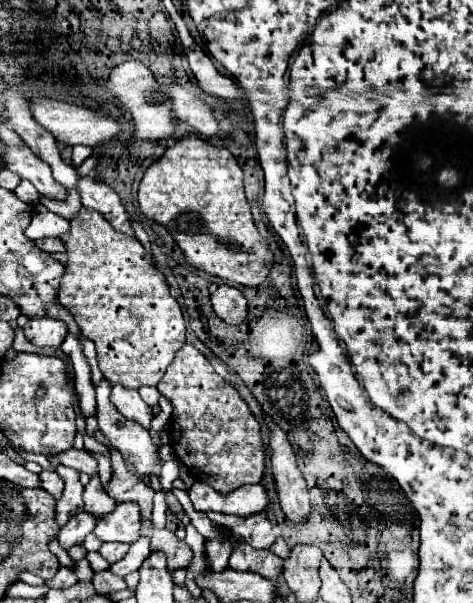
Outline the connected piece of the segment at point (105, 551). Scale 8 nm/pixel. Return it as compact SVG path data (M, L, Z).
M107 542L107 544L103 544L99 548L99 554L113 564L113 562L121 560L127 554L127 550L129 550L129 544L123 544L123 542Z

